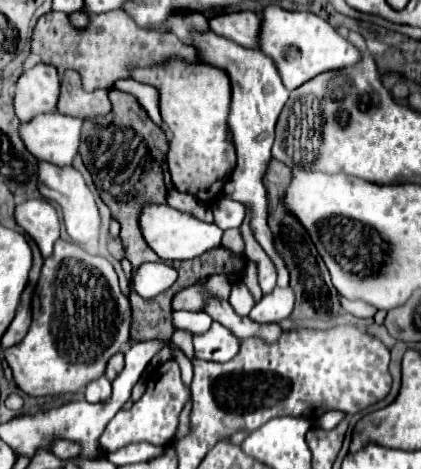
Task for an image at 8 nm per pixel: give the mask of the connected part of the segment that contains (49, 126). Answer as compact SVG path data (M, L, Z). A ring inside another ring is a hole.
M60 112L36 116L30 124L20 126L26 148L38 158L56 166L72 166L80 148L82 120Z

